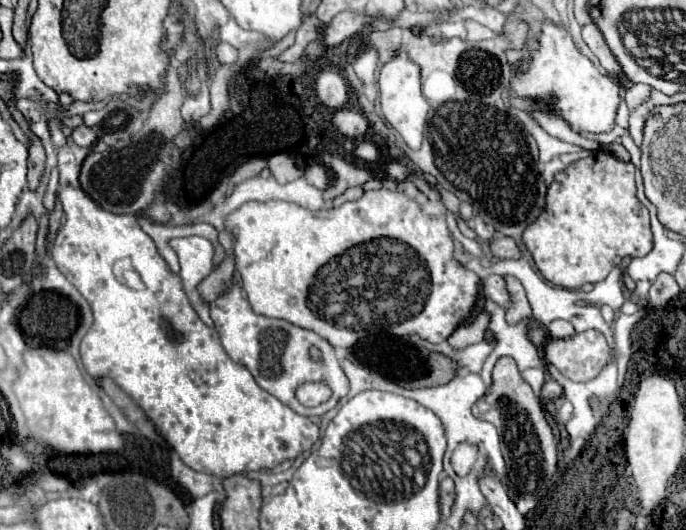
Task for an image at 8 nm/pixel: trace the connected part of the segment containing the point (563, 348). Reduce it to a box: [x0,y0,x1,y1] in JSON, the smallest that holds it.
[545,330,609,382]

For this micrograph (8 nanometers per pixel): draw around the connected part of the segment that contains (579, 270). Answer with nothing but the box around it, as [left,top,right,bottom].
[523,150,653,290]

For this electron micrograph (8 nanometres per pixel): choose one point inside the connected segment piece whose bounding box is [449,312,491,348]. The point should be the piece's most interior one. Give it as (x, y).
(475, 332)

